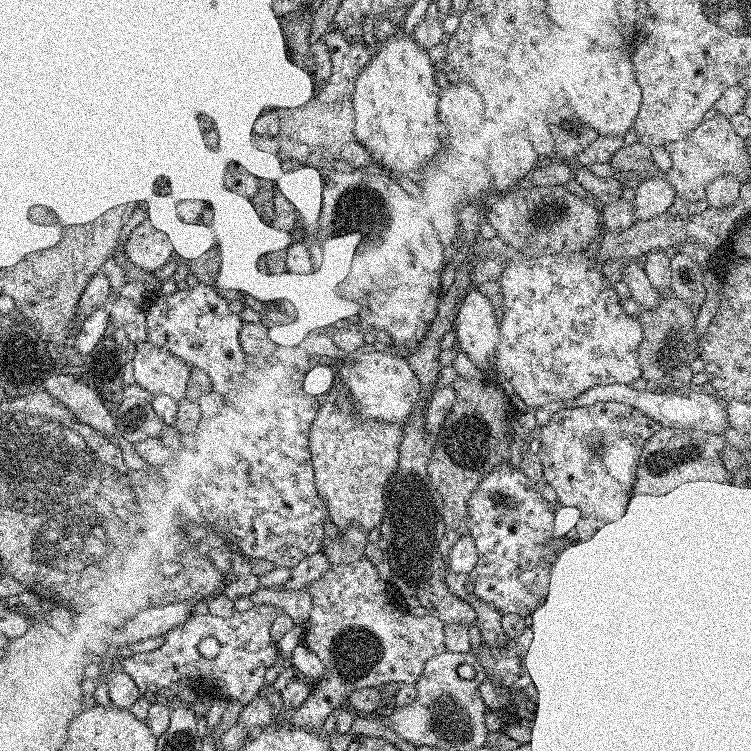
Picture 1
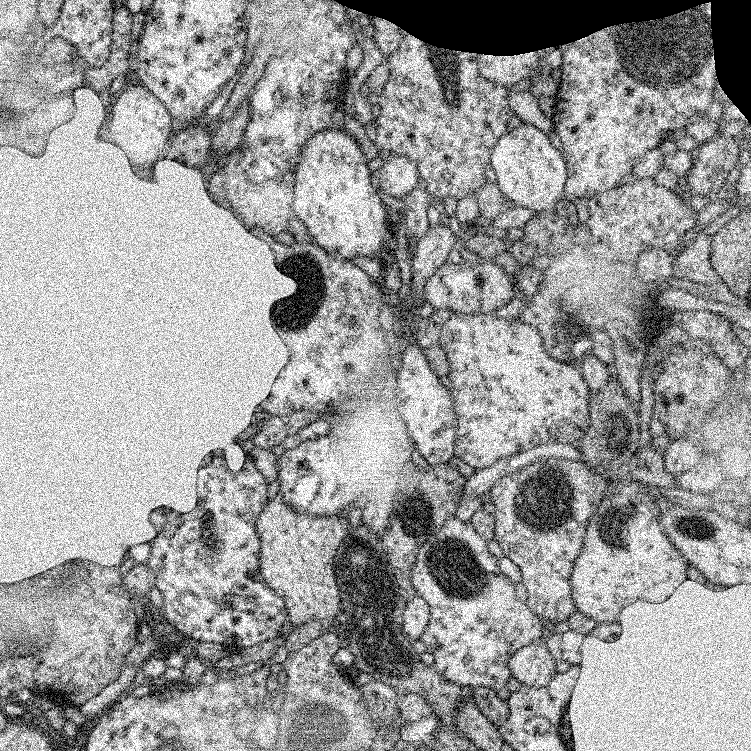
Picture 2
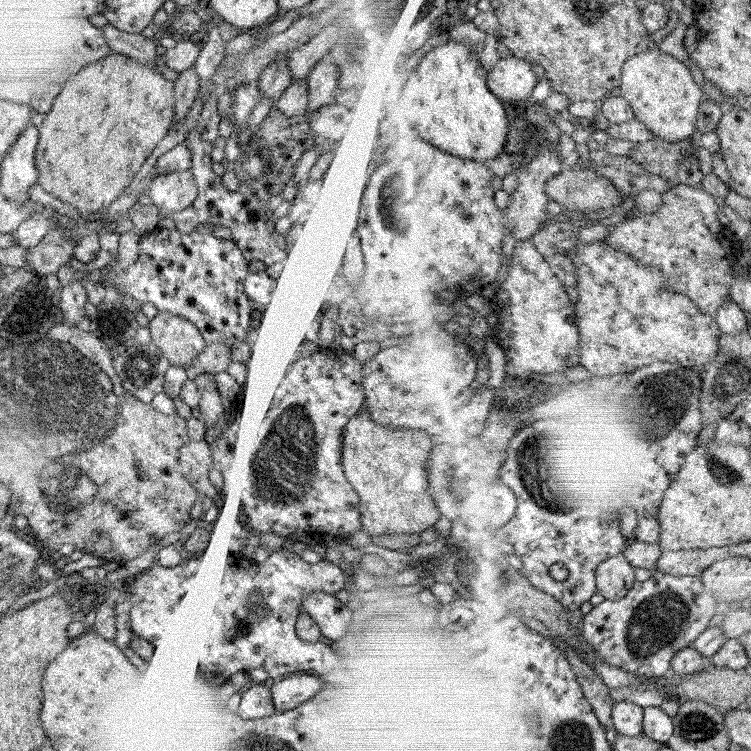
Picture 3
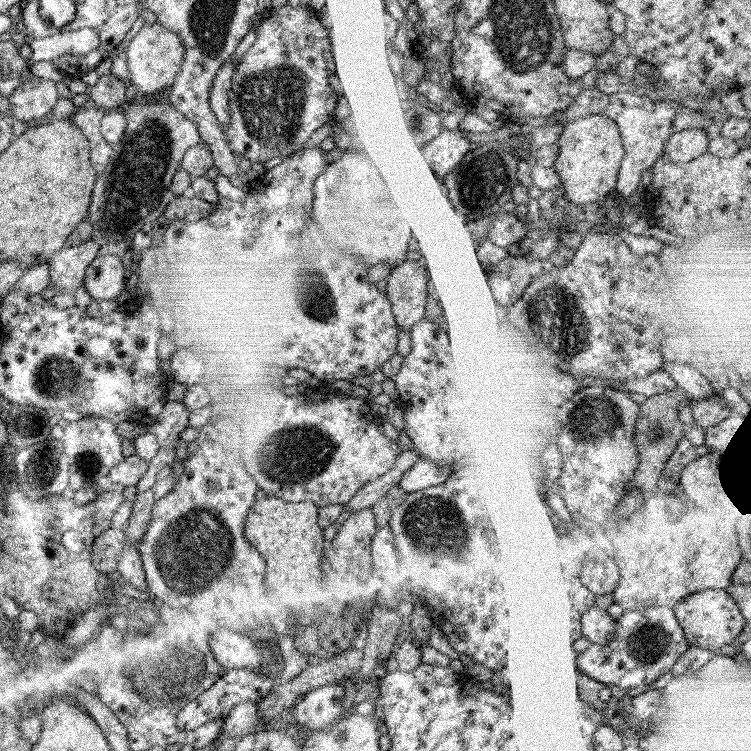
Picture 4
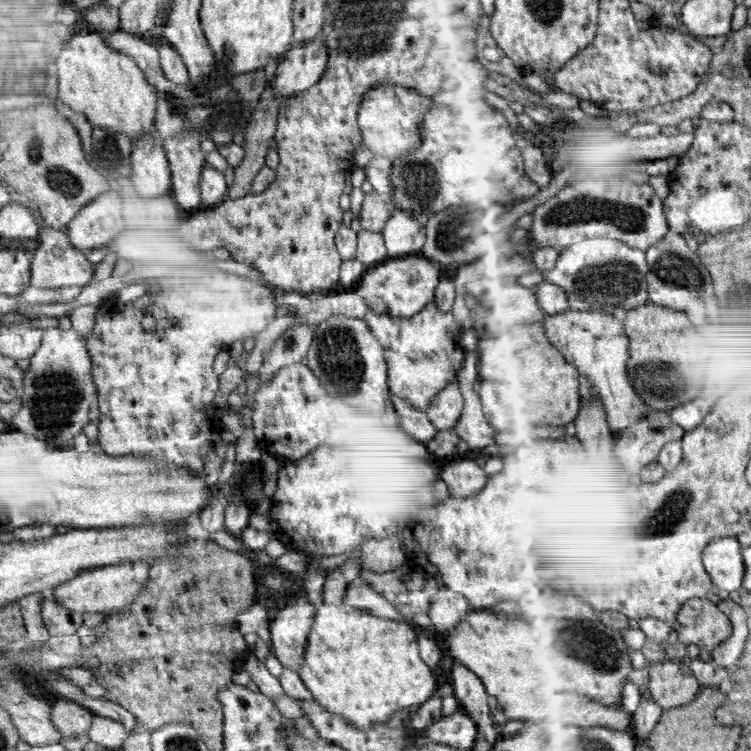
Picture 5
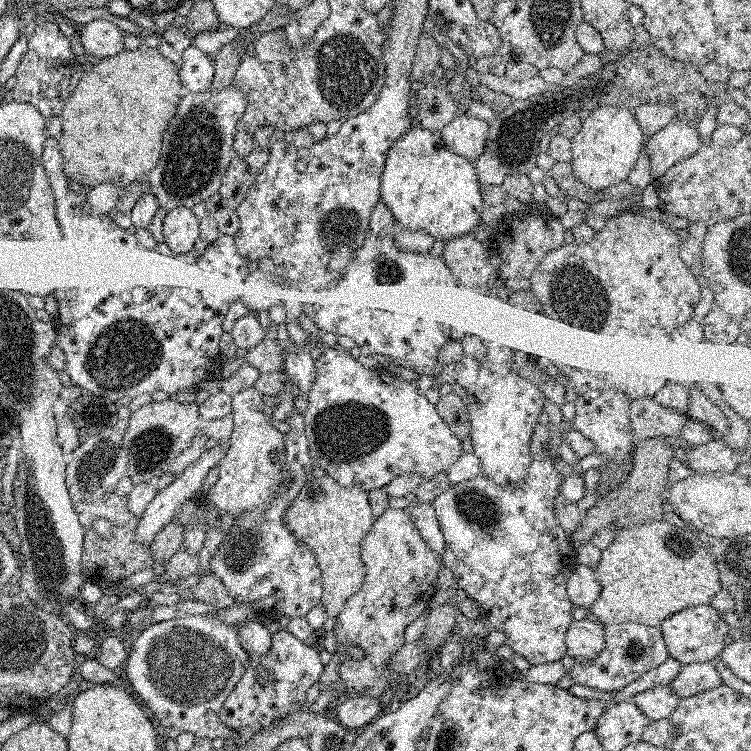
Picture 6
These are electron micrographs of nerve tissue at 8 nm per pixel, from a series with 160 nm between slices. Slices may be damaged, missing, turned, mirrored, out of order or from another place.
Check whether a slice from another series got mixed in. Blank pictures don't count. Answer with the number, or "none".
5

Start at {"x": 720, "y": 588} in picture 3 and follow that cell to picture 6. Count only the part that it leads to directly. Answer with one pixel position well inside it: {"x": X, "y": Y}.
{"x": 695, "y": 635}

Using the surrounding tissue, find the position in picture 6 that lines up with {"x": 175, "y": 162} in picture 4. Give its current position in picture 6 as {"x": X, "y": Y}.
{"x": 245, "y": 114}

